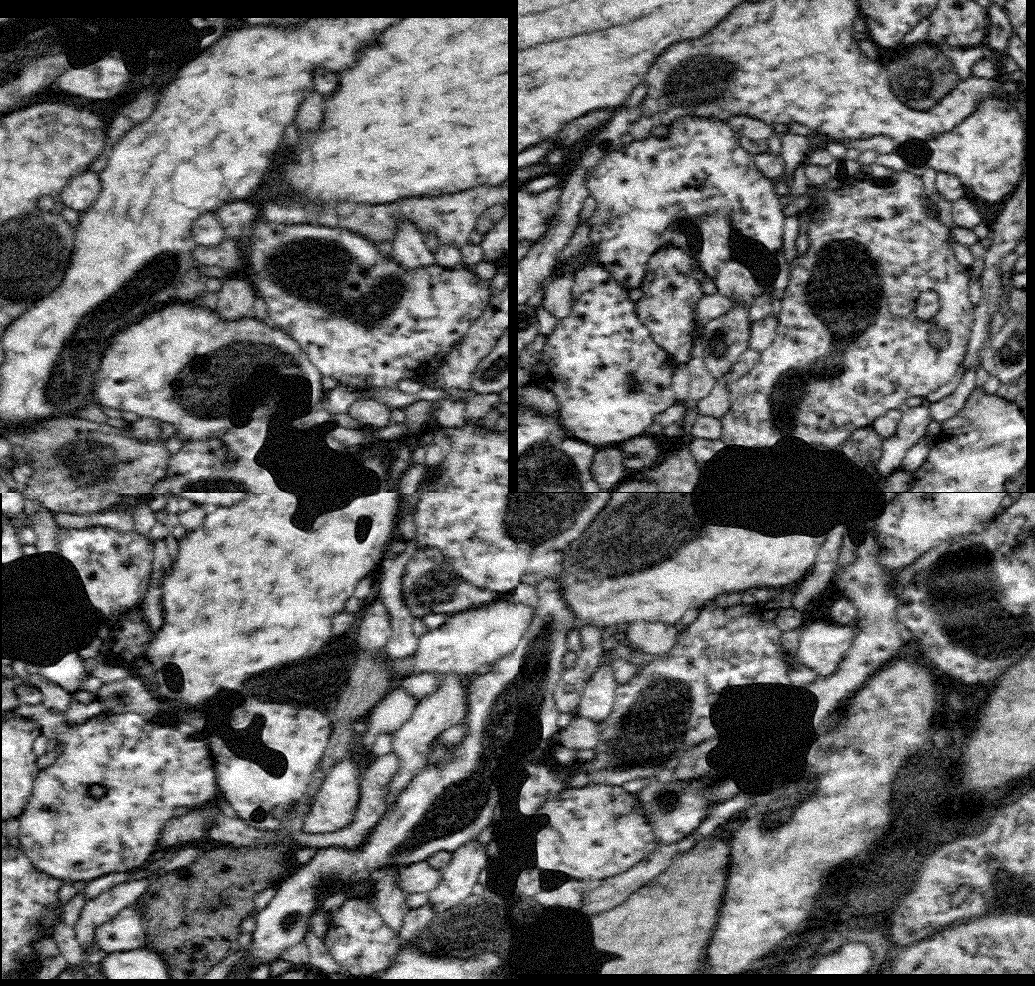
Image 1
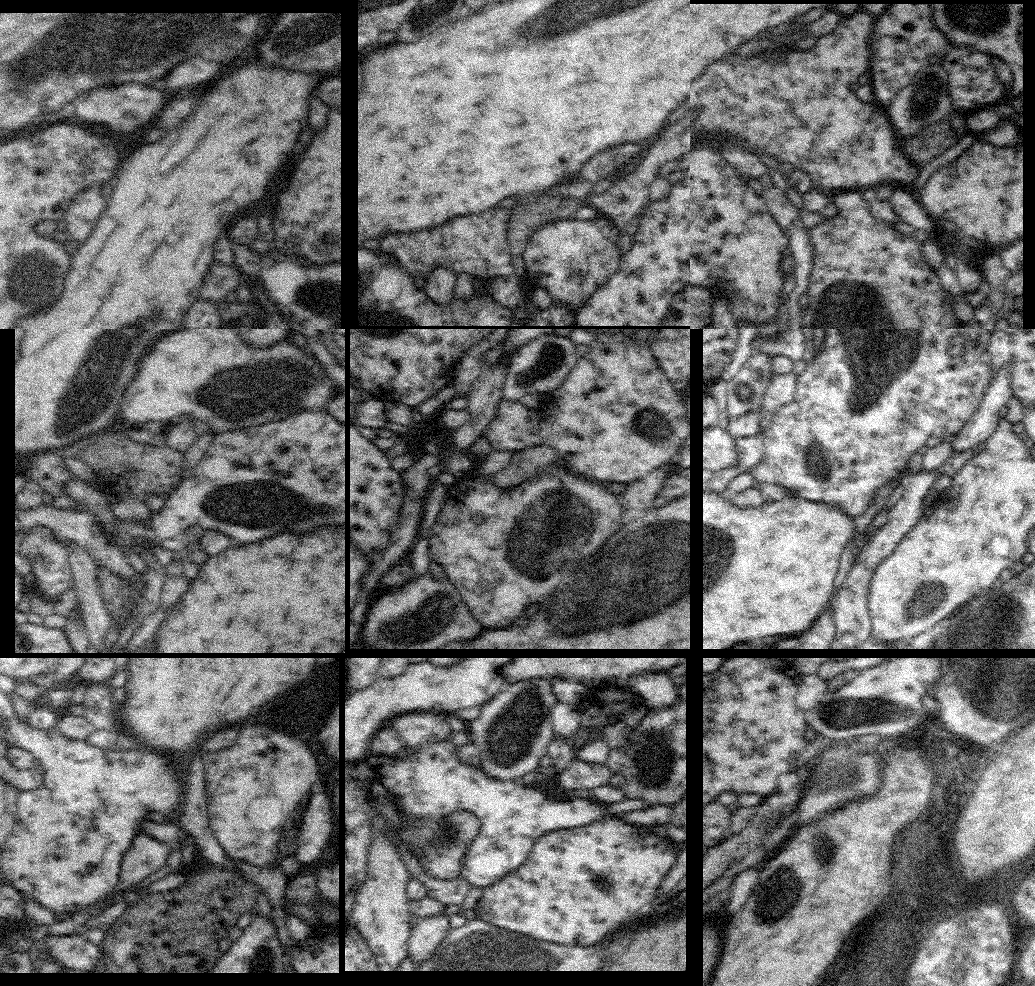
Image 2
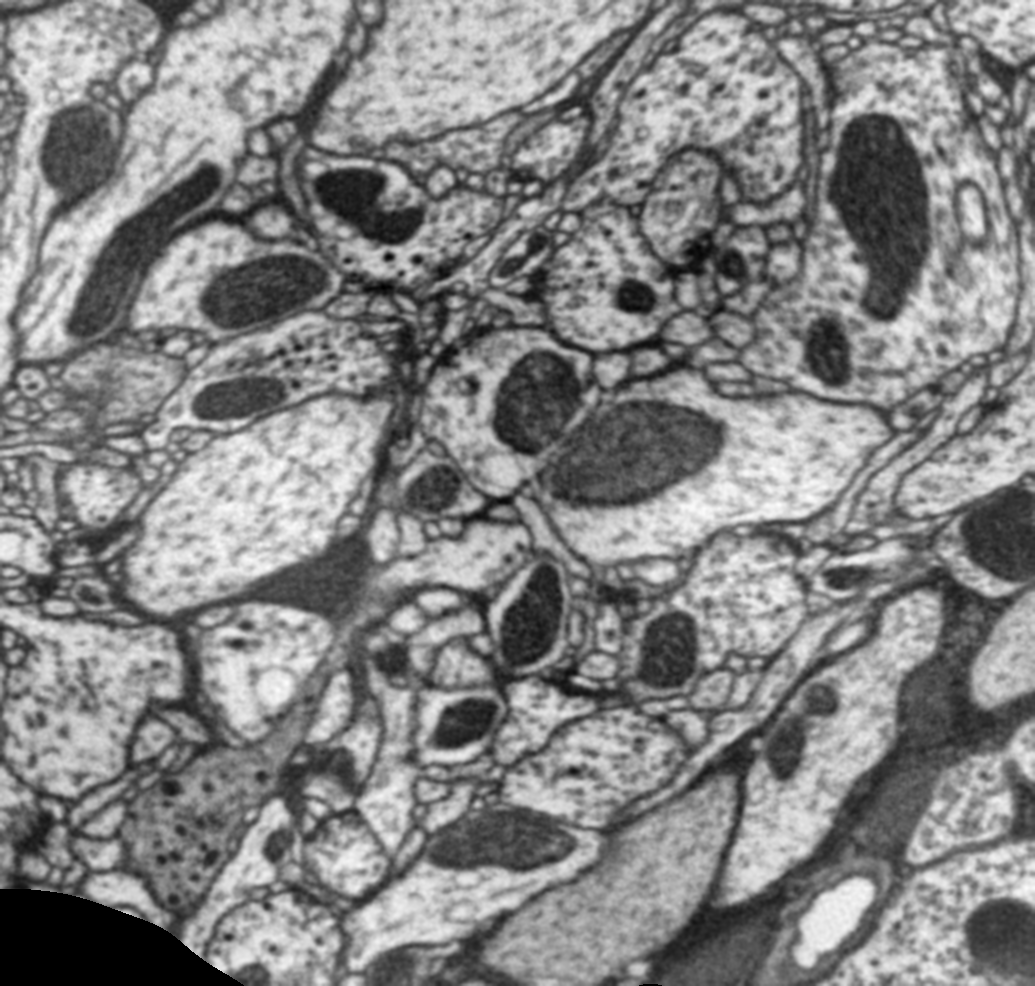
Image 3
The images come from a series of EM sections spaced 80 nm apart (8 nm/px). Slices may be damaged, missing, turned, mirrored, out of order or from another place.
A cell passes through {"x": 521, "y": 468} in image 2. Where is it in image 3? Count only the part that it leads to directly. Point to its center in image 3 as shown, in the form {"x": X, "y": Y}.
{"x": 526, "y": 313}

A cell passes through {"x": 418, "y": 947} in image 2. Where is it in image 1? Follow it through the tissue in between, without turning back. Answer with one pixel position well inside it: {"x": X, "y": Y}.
{"x": 466, "y": 865}

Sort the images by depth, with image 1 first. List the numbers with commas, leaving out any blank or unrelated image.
1, 3, 2

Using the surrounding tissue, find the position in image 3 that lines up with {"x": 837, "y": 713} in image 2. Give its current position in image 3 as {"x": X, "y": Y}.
{"x": 844, "y": 578}

